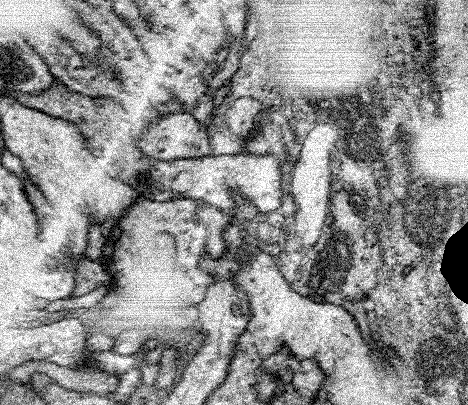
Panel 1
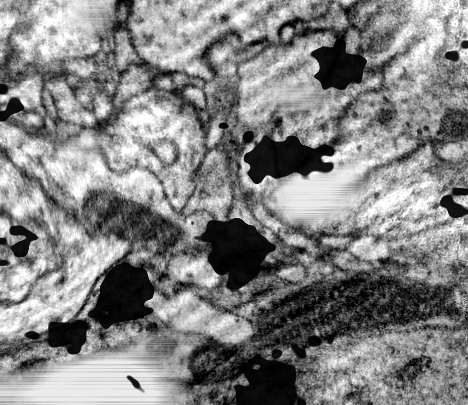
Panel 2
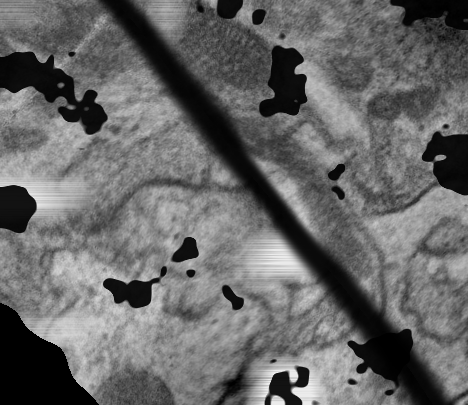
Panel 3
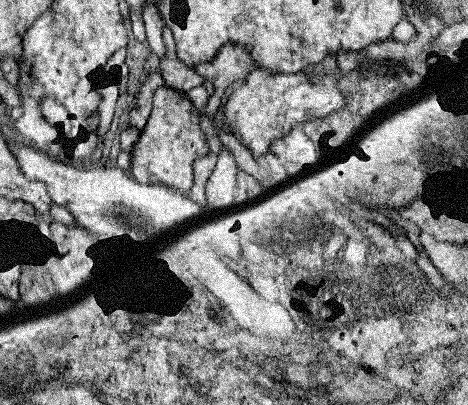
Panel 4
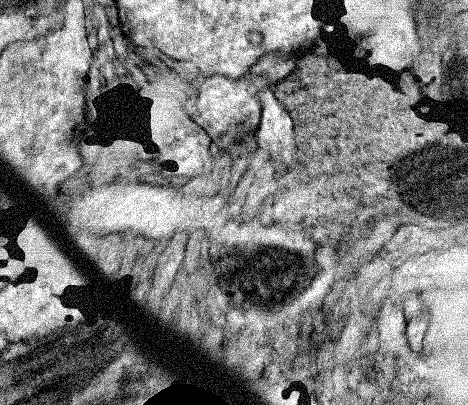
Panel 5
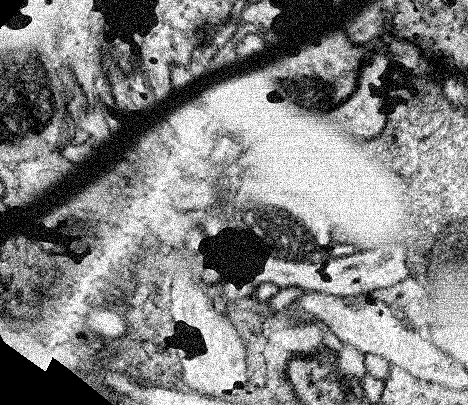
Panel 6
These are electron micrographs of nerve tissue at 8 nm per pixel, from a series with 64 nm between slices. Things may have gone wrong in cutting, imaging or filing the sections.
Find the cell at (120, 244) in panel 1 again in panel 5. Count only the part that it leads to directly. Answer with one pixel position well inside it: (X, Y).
(185, 149)

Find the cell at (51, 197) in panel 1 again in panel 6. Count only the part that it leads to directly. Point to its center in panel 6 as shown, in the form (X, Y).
(305, 71)

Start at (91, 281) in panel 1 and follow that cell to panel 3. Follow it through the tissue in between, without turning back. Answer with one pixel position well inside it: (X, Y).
(303, 298)

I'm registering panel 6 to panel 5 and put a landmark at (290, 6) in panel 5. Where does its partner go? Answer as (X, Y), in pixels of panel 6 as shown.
(467, 12)

